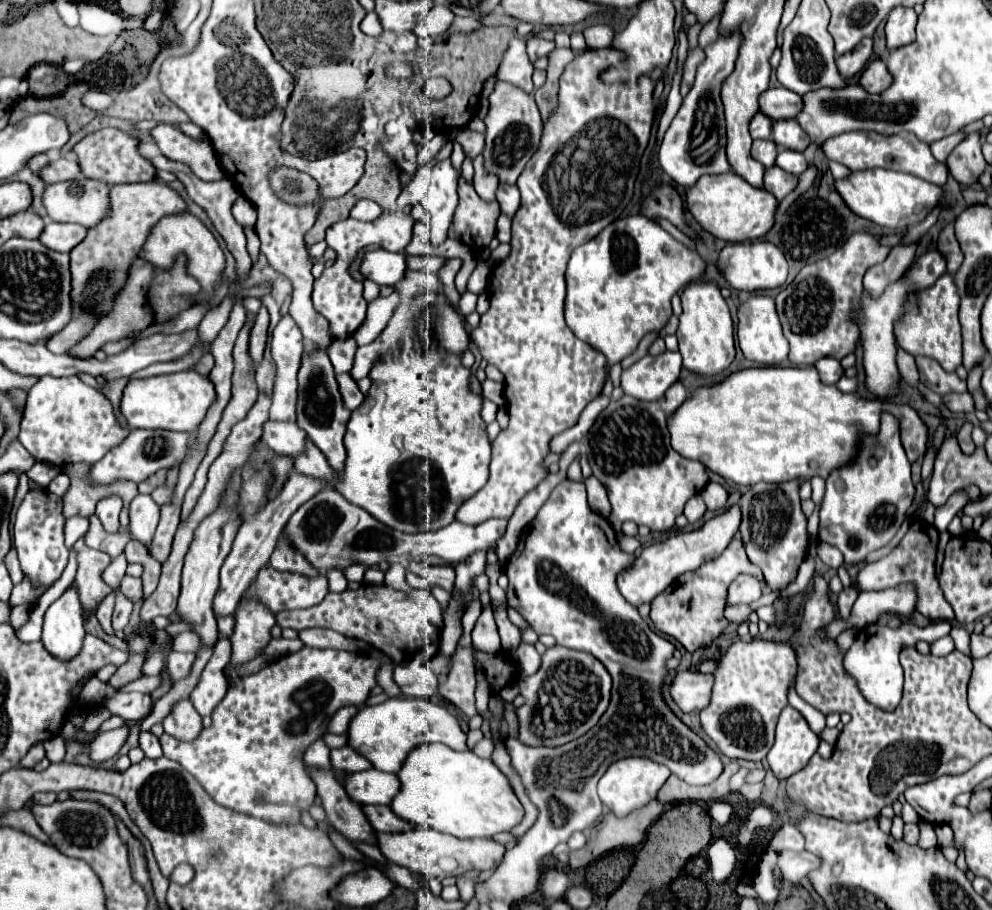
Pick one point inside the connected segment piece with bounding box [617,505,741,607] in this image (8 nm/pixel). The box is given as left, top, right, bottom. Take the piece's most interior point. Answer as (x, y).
(657, 567)

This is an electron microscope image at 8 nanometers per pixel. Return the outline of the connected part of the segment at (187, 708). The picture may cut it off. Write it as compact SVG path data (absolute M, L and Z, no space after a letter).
M189 697L177 701L171 707L171 713L163 719L163 727L165 727L165 733L169 733L181 741L195 739L199 735L199 731L203 729L201 715L197 713L197 709L189 701Z

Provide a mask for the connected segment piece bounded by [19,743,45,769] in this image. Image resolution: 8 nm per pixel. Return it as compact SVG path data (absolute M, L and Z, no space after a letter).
M39 743L39 745L35 745L35 747L31 747L31 751L19 761L19 767L27 767L27 769L33 769L41 759L45 757L45 749L43 749L43 745Z

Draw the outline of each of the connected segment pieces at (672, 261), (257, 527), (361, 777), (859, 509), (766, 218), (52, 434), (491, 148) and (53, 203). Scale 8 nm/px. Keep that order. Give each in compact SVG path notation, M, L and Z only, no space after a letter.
M631 215L619 219L605 227L595 239L587 241L585 245L577 247L567 265L567 299L565 299L565 321L569 329L591 347L599 349L607 355L609 365L621 361L623 357L631 355L643 335L651 331L661 331L671 313L671 297L679 293L693 281L701 281L705 275L705 261L695 253L689 251L683 243L673 239L659 223L643 217Z
M291 471L287 475L287 481L285 481L283 489L279 491L279 495L275 499L271 499L261 513L257 513L253 519L247 519L239 527L239 533L235 537L231 552L227 555L223 567L221 567L221 585L219 585L219 589L215 593L215 599L213 599L213 613L215 613L217 619L225 617L225 615L231 615L237 609L239 601L243 599L243 593L253 583L255 573L259 573L259 569L269 563L269 557L271 557L275 545L277 545L285 525L287 525L287 519L295 513L295 509L299 509L305 501L309 501L321 489L323 489L321 481L299 475L297 471Z
M367 769L349 773L345 787L347 795L361 805L389 805L401 791L401 781L395 773Z
M883 415L879 437L863 439L855 463L829 475L819 511L819 539L835 545L843 553L847 565L863 563L871 551L885 547L897 535L913 497L911 463L899 439L899 423L891 415Z
M735 171L723 175L703 175L689 191L687 191L687 209L701 223L705 231L711 235L735 243L735 241L755 241L763 237L775 225L779 201L773 193L749 185Z
M47 375L41 377L39 383L35 383L27 393L19 441L35 461L43 461L55 467L79 461L93 465L111 447L119 445L127 433L127 429L117 425L109 399L103 397L97 389L85 385L79 377Z
M499 81L495 85L495 91L489 97L491 109L485 117L487 133L485 133L485 171L499 177L499 183L515 185L517 177L529 163L531 155L539 149L539 139L543 133L543 121L539 115L539 109L533 101L533 95L523 93L519 87Z
M81 177L77 181L47 185L45 195L43 195L43 205L45 205L45 209L53 221L79 223L79 225L91 229L91 227L95 227L95 223L101 223L109 215L109 209L111 209L109 191L111 191L109 183L101 183L95 179Z

